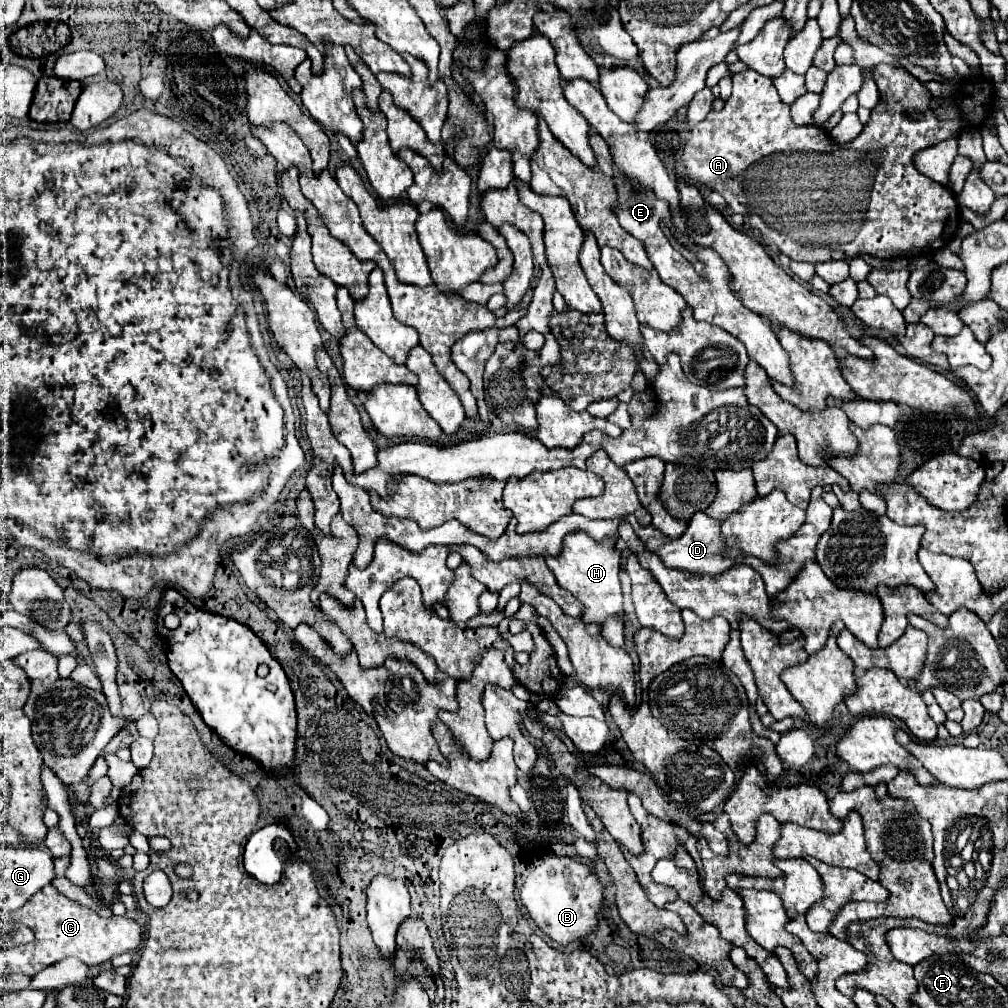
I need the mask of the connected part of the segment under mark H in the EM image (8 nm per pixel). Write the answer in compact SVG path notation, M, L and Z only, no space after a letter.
M571 533L563 541L563 551L559 557L547 557L547 567L555 573L557 583L573 593L583 605L583 623L603 625L611 617L625 617L623 613L623 589L619 581L621 569L621 553L615 549L613 539L605 539L603 543L595 543L587 533Z

